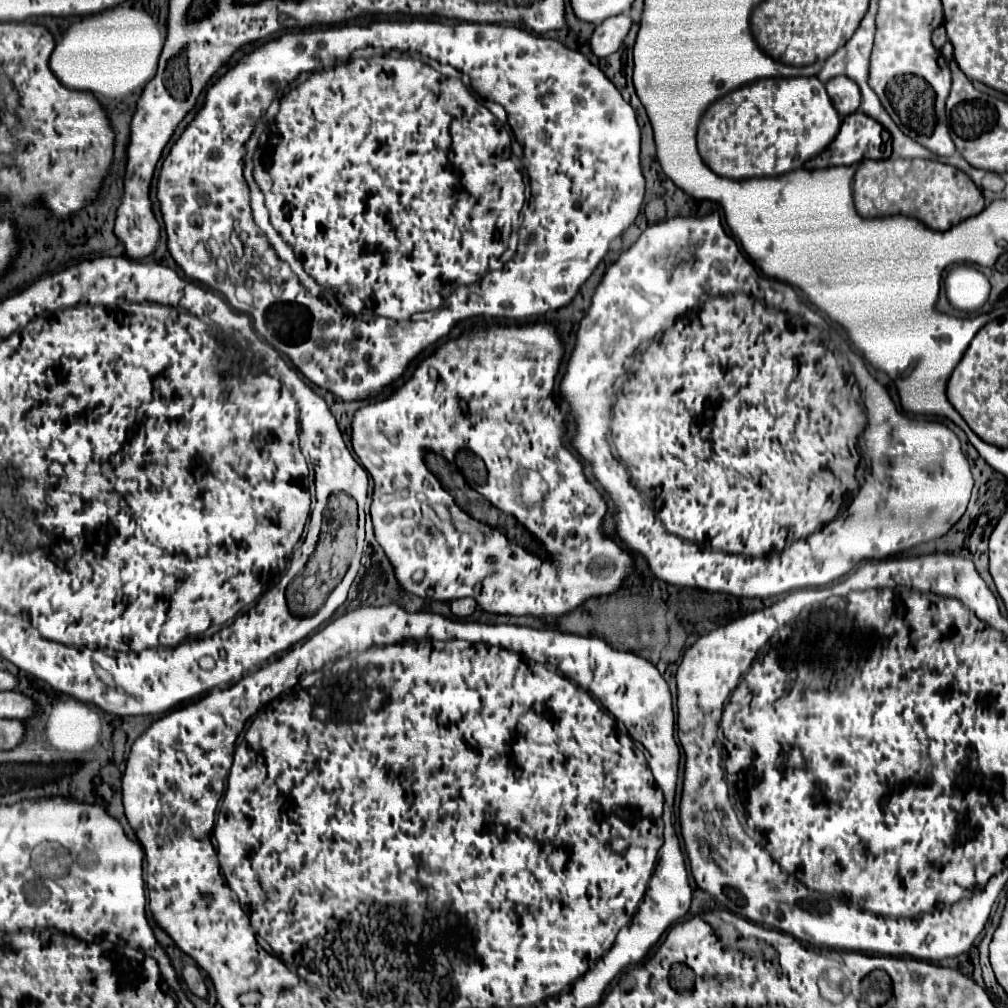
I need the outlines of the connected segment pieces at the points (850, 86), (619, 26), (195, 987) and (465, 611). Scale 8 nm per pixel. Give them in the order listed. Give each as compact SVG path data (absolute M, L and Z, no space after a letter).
M844 76L830 78L826 82L826 90L840 116L848 116L850 112L856 112L860 108L860 88L858 84L854 84L854 80Z
M618 14L618 16L598 24L592 38L590 38L592 52L598 58L606 58L612 52L616 52L622 46L624 38L630 30L630 24L632 24L632 20L630 20L628 14Z
M188 964L182 972L182 978L186 982L186 986L200 998L204 998L208 994L208 980L204 976L204 972L196 966L196 964Z
M460 598L460 600L454 600L450 608L452 608L452 614L454 614L454 616L464 618L464 616L470 616L470 614L478 608L478 604L476 604L476 600L472 600L472 598Z

